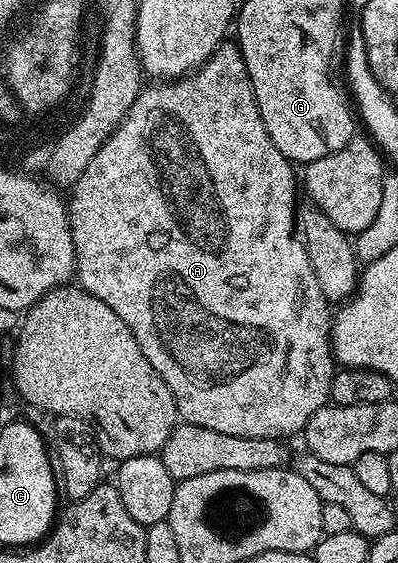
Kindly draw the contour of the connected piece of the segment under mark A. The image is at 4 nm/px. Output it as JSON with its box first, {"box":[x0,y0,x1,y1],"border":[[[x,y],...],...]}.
{"box":[68,42,335,440],"border":[[[223,42],[220,44],[211,54],[211,58],[207,58],[207,62],[202,64],[196,72],[190,72],[188,76],[182,76],[168,82],[157,82],[152,86],[154,88],[149,88],[149,86],[142,87],[129,113],[126,114],[117,129],[106,138],[101,149],[91,158],[91,162],[88,162],[87,168],[83,170],[83,174],[79,175],[78,180],[72,184],[71,191],[68,193],[69,225],[71,226],[71,238],[73,239],[75,262],[77,263],[75,269],[76,283],[84,288],[85,291],[90,292],[95,298],[107,302],[107,306],[111,306],[111,310],[115,310],[115,314],[119,314],[119,318],[123,318],[123,322],[127,322],[127,326],[131,330],[131,334],[135,334],[135,342],[139,342],[147,362],[151,362],[151,366],[155,366],[159,378],[163,378],[163,382],[167,382],[167,386],[177,403],[178,417],[184,423],[194,424],[195,426],[207,426],[207,430],[219,430],[219,434],[235,434],[239,438],[271,438],[272,440],[281,440],[286,438],[285,436],[295,435],[296,432],[298,435],[304,429],[305,423],[311,418],[311,414],[315,414],[315,410],[324,408],[326,404],[330,403],[329,391],[333,381],[335,361],[333,358],[333,345],[331,343],[331,302],[325,297],[323,290],[319,290],[319,278],[315,278],[315,270],[311,270],[311,262],[307,258],[307,250],[298,229],[295,227],[295,217],[299,211],[299,203],[297,204],[299,180],[298,177],[297,180],[293,177],[294,165],[286,156],[279,154],[279,150],[275,150],[275,142],[271,142],[271,134],[267,134],[267,126],[263,126],[263,118],[259,114],[259,106],[255,102],[255,90],[249,81],[245,59],[236,43]]]}

